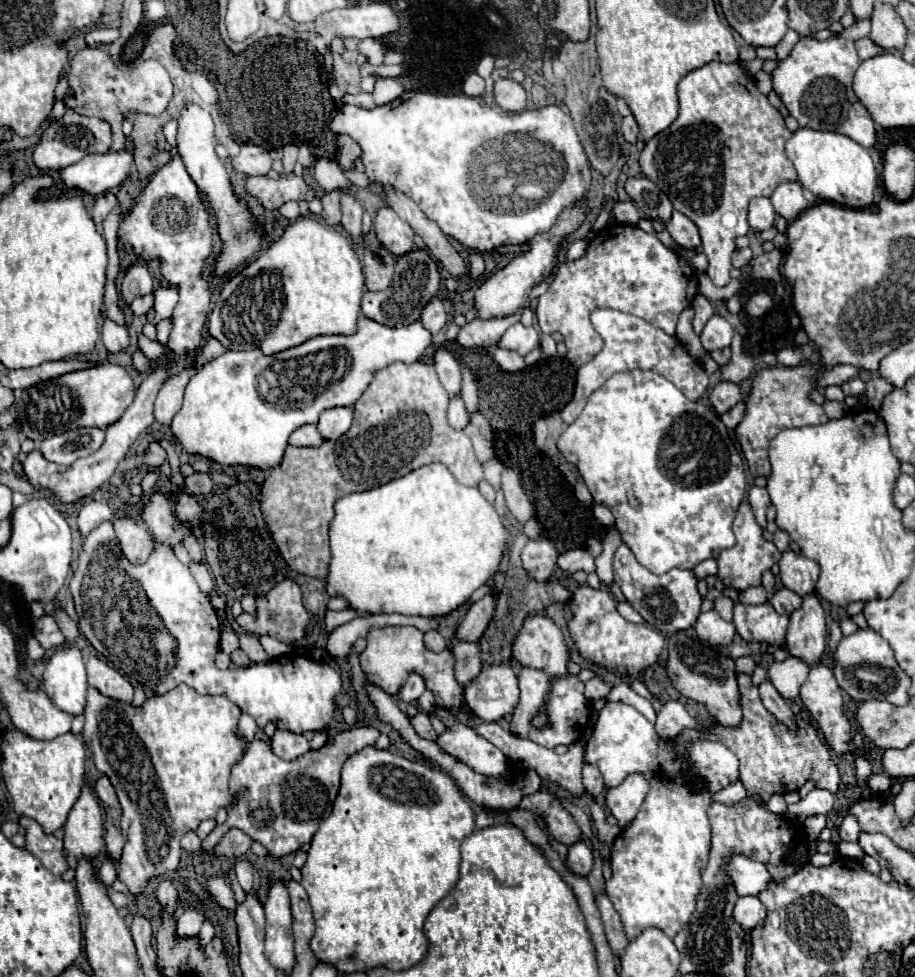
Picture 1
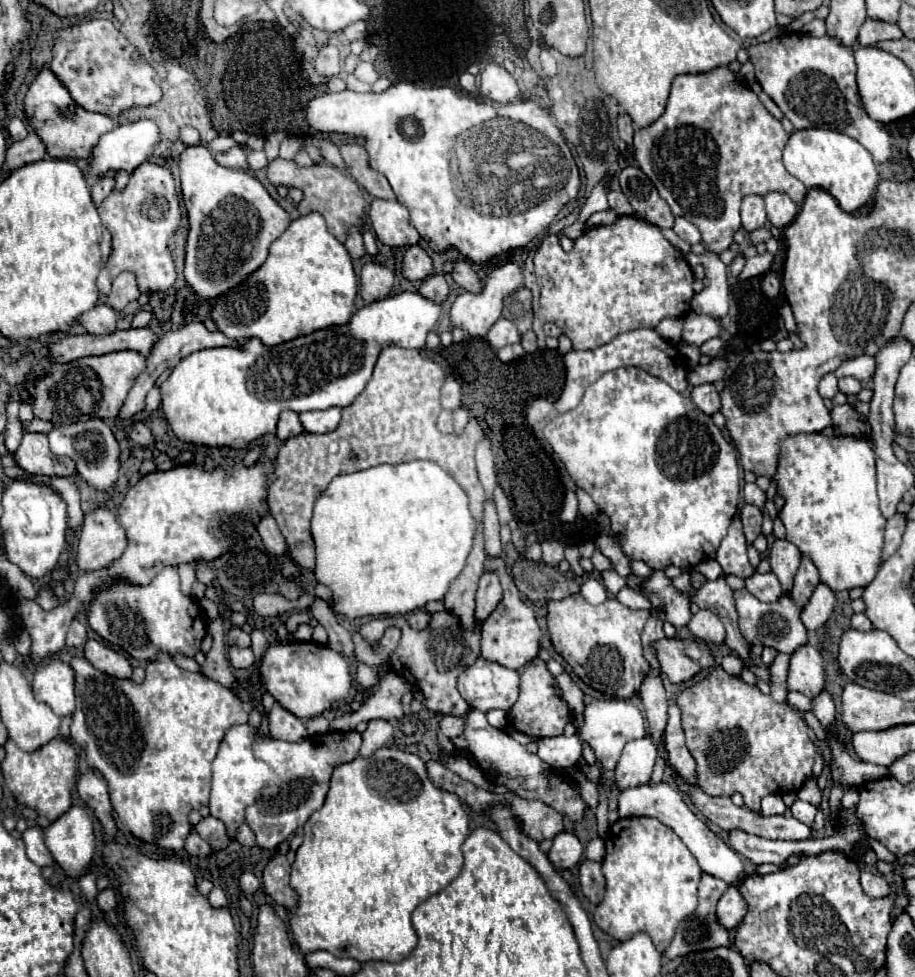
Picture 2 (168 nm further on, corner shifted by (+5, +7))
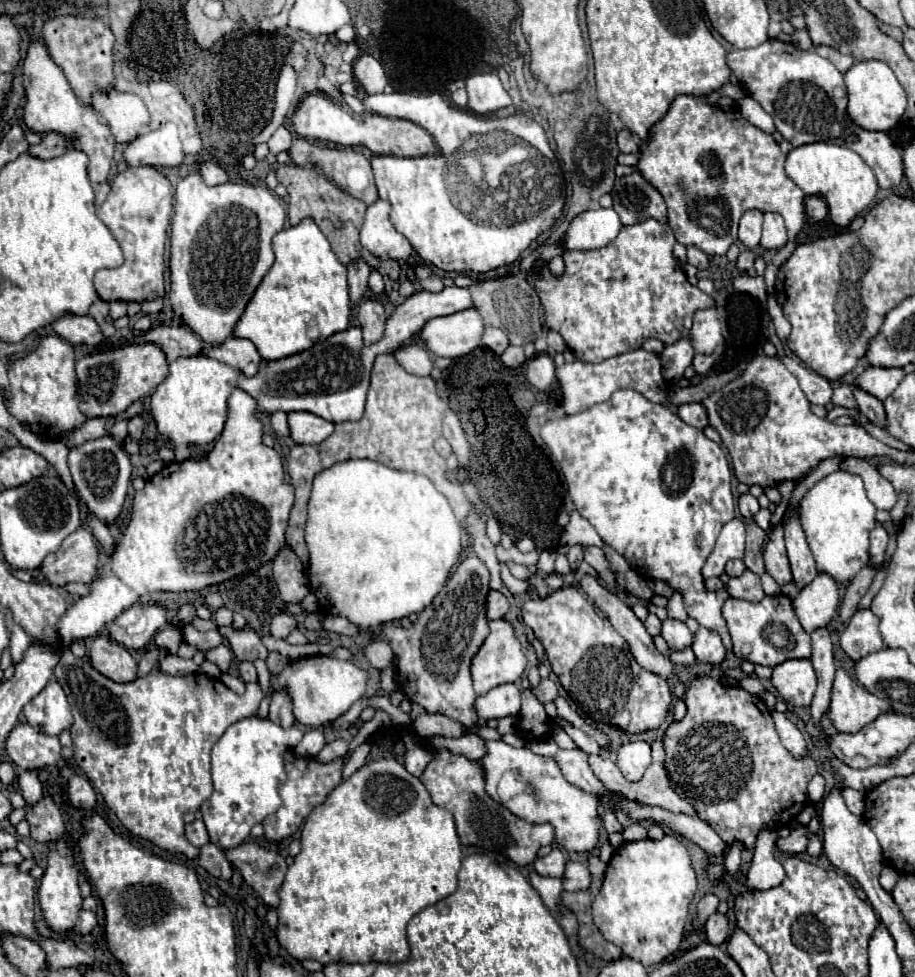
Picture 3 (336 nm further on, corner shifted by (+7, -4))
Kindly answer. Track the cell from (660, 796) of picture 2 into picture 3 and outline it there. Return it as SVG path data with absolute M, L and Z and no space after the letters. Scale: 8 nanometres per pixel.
M551 738L533 742L529 744L529 748L539 756L553 758L559 764L567 782L575 784L575 788L583 788L583 792L595 798L601 798L605 794L605 784L599 778L595 778L595 772L591 772L591 766L587 764L587 754L581 752L579 748L561 750Z

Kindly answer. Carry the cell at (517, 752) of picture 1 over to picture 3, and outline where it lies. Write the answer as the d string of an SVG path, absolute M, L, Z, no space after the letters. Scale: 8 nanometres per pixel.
M599 804L599 816L601 816L603 826L605 826L607 832L621 832L621 830L623 830L621 824L617 822L615 814L613 814L613 812L607 812L607 808L603 808L603 804Z

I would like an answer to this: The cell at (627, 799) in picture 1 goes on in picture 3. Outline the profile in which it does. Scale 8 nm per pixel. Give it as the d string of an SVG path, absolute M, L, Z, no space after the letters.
M627 742L617 752L617 766L629 782L641 780L649 764L651 764L651 746L647 742Z

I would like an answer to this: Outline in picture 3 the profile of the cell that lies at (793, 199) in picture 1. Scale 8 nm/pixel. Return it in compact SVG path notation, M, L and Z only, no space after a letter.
M767 212L763 218L761 246L765 250L779 250L785 246L785 242L787 242L787 228L783 216L779 216L777 212Z

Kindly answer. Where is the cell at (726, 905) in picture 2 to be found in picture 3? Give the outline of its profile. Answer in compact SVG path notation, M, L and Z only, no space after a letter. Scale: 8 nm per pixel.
M715 912L707 918L707 924L705 924L705 934L707 934L707 940L715 946L721 946L727 942L727 938L731 936L731 930L729 930L729 920L725 914L721 912Z

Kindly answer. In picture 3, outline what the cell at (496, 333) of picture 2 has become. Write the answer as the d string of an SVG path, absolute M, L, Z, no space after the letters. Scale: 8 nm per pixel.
M487 326L485 332L483 332L483 344L485 344L487 348L491 348L497 356L501 356L501 354L507 350L509 340L507 340L507 336L505 336L505 332L503 332L501 328Z

